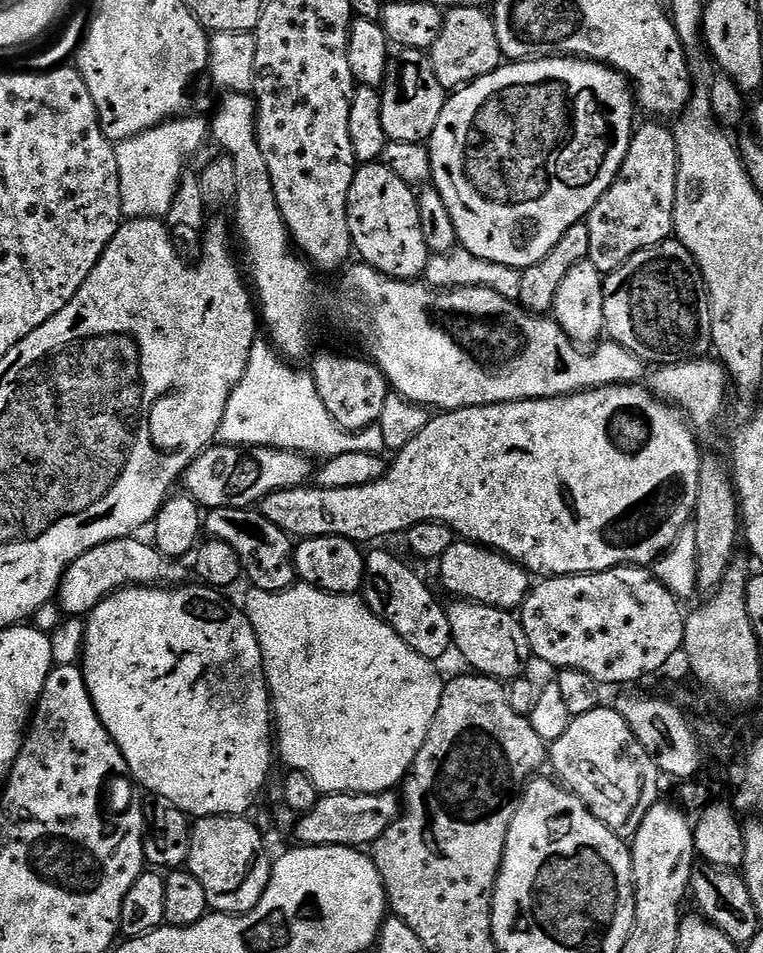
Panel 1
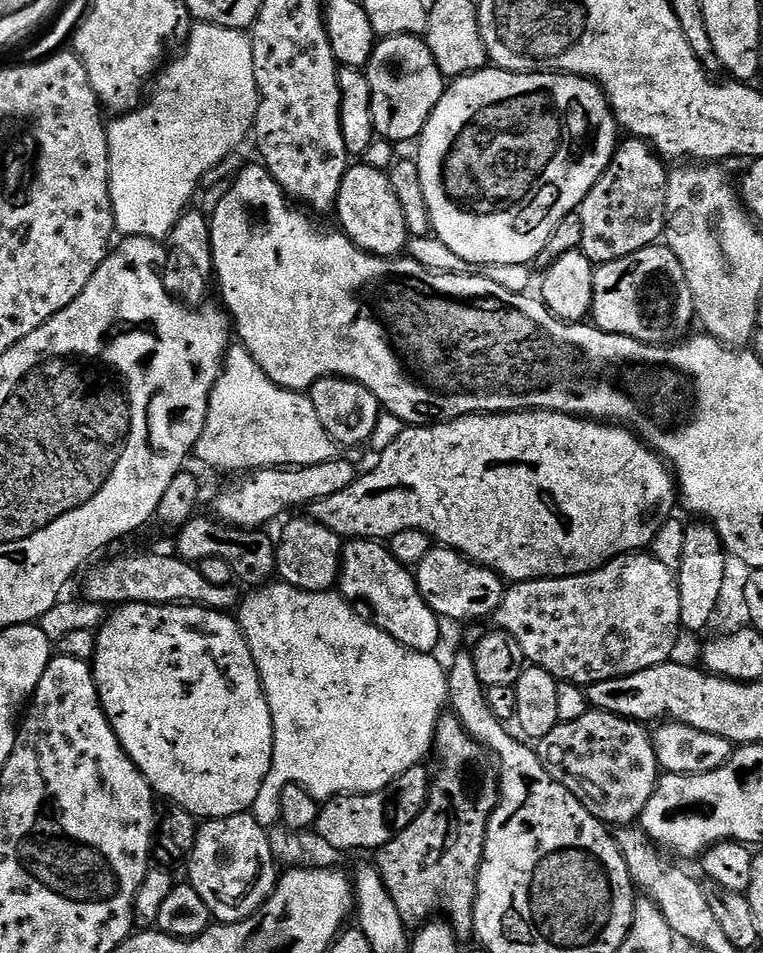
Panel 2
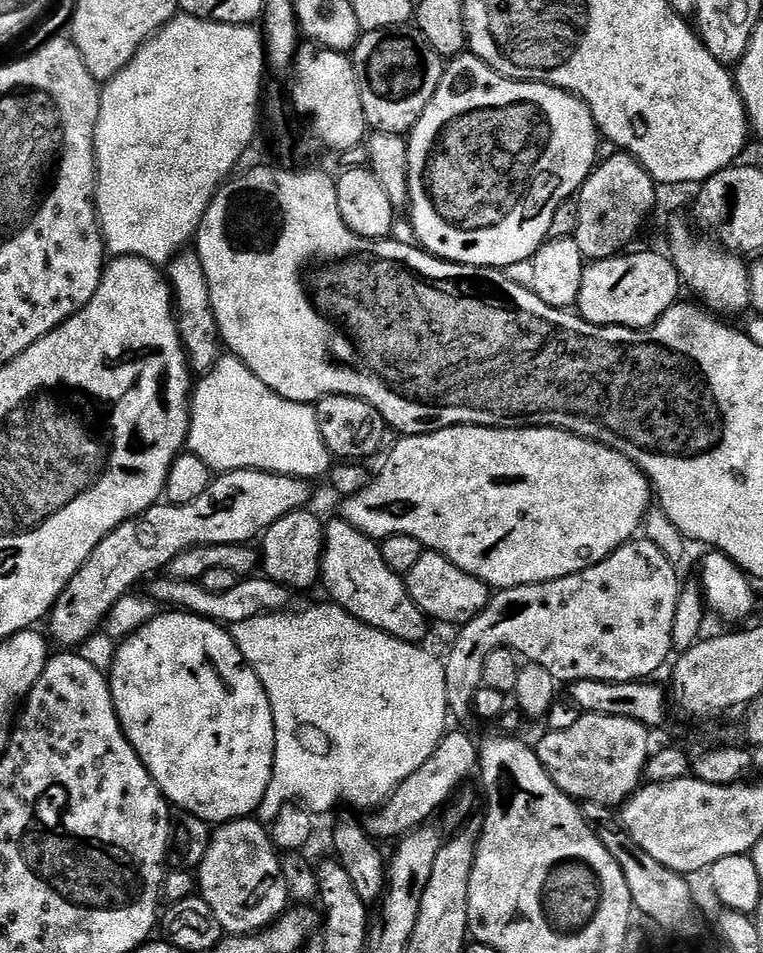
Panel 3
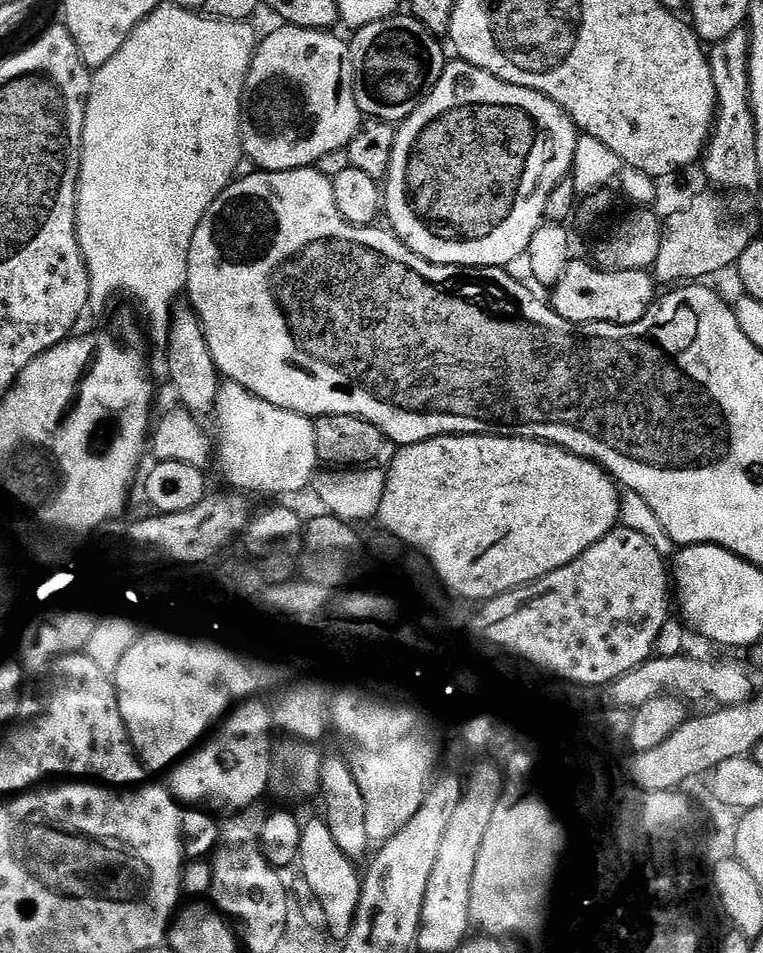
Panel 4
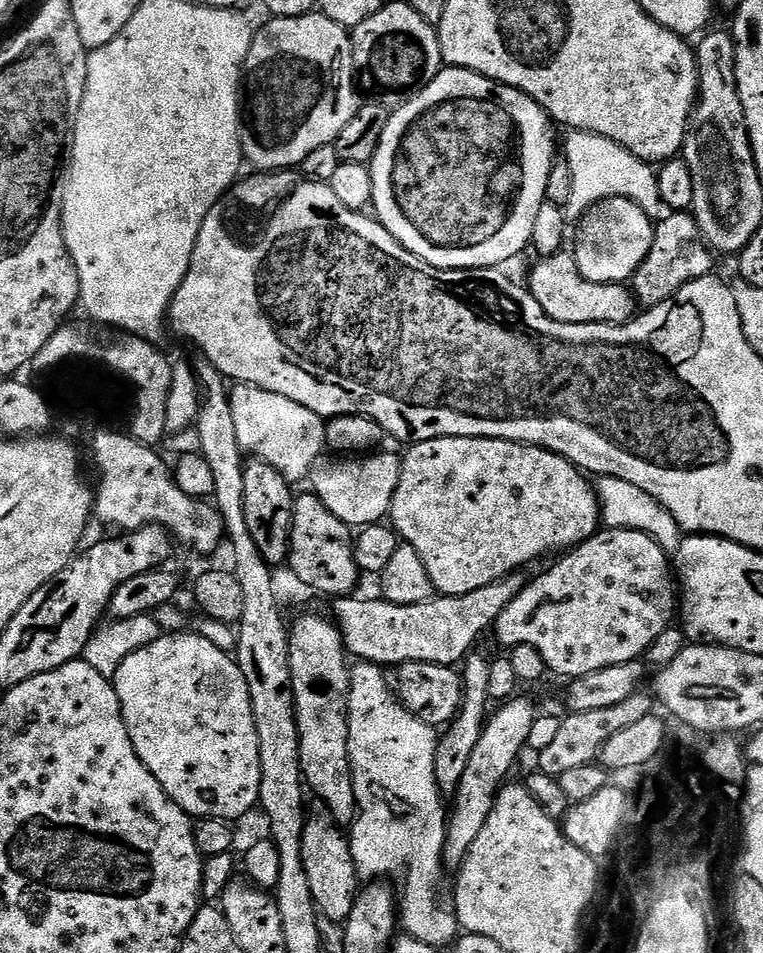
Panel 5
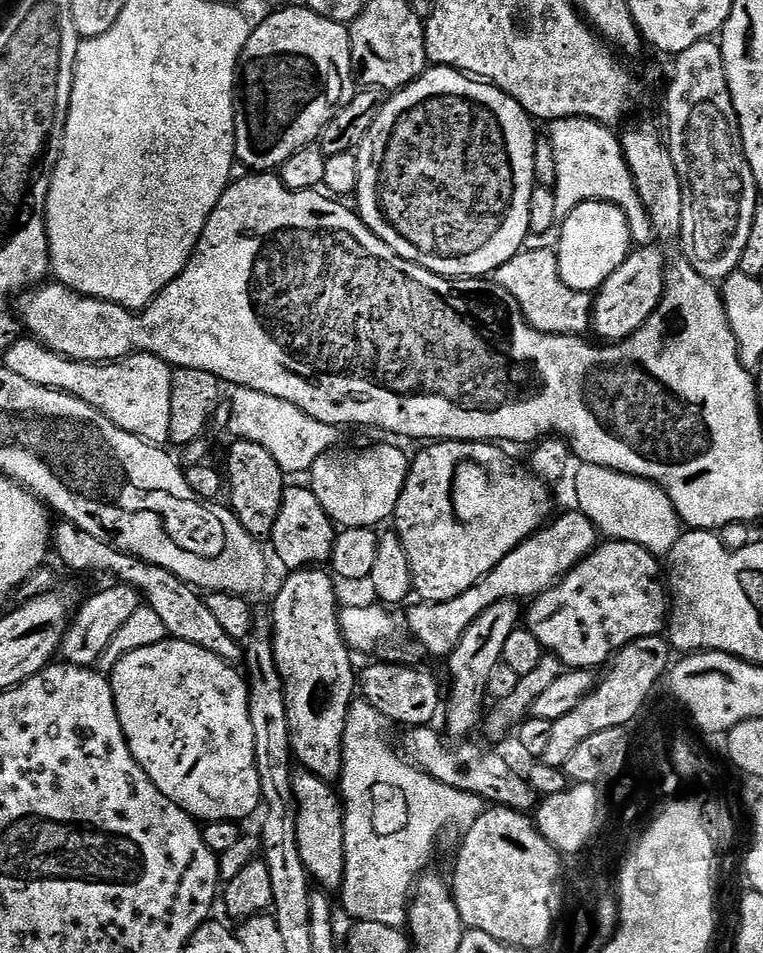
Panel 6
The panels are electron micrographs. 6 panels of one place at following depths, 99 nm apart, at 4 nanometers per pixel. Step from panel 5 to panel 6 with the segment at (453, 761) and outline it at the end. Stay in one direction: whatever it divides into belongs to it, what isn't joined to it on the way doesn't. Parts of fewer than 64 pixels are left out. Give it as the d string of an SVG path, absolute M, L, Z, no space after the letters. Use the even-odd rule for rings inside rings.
M503 600L486 614L482 614L472 625L466 634L462 634L462 642L458 642L456 649L451 656L447 657L446 664L452 671L452 693L449 691L446 696L446 716L448 712L447 735L453 741L464 742L476 727L483 725L486 720L486 709L490 704L488 687L490 686L490 673L494 666L503 661L503 650L506 647L506 640L522 624L522 608L517 601Z

